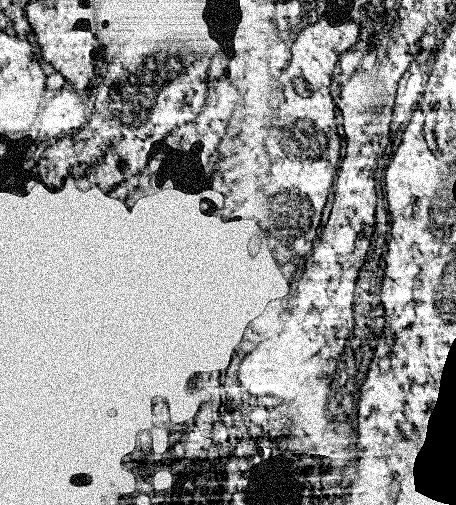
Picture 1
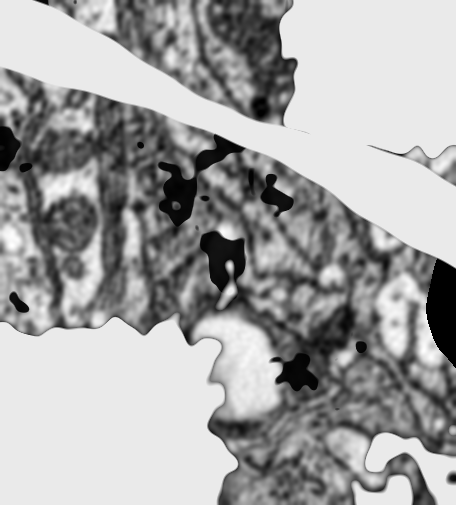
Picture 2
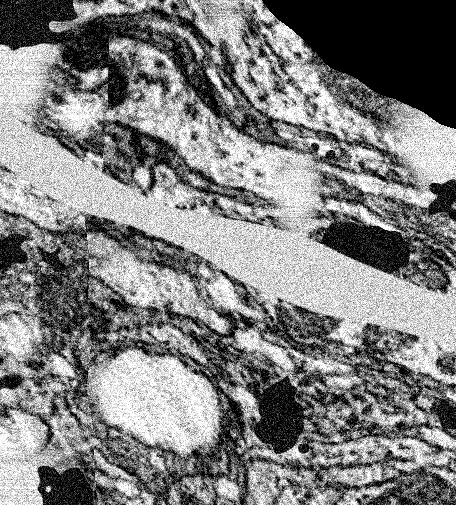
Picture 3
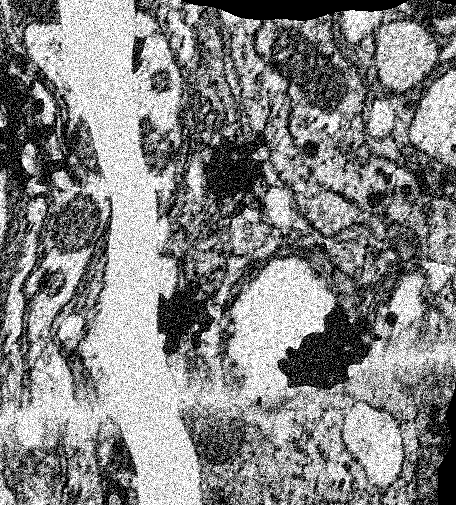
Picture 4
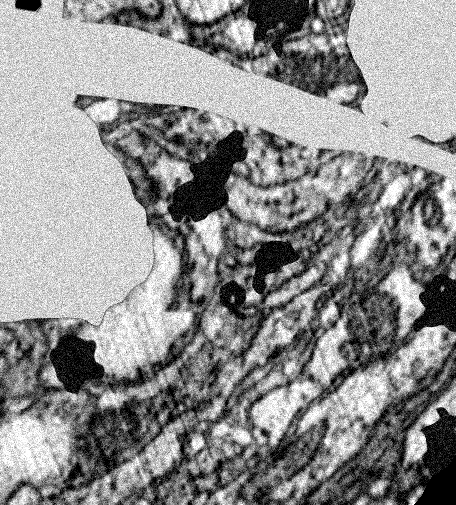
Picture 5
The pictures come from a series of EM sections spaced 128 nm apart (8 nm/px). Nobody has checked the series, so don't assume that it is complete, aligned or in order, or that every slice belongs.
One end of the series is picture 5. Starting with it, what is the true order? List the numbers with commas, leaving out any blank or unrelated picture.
5, 1, 2, 4, 3

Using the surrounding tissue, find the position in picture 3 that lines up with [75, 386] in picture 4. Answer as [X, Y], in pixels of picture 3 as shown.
[161, 254]

